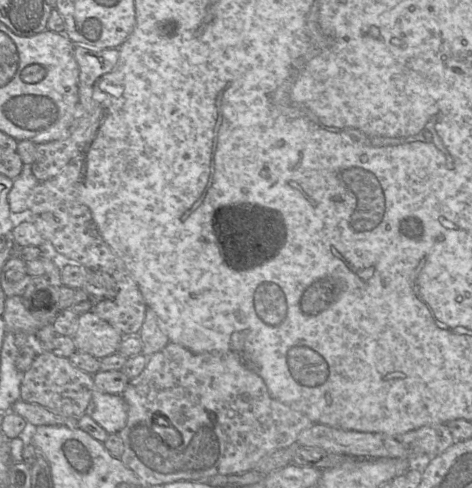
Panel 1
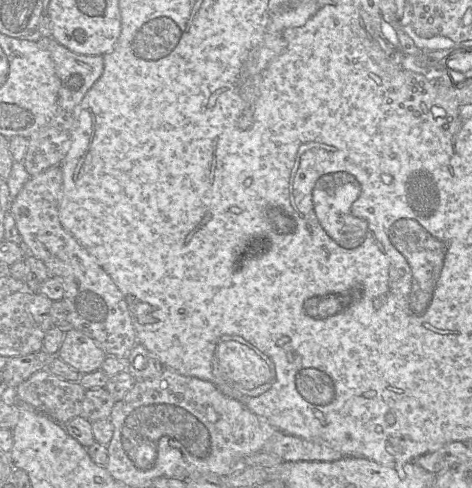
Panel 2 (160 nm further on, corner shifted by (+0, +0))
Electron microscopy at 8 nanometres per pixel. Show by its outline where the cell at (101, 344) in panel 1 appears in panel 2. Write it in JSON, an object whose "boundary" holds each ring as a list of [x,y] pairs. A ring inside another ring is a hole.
{"boundary":[[[76,329],[65,333],[57,356],[81,374],[100,369],[106,354],[87,335]]]}

